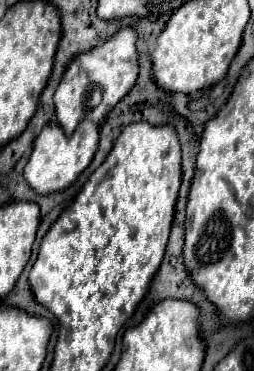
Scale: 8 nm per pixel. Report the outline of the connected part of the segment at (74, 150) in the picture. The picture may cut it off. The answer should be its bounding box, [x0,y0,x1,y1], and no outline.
[23,119,99,193]

